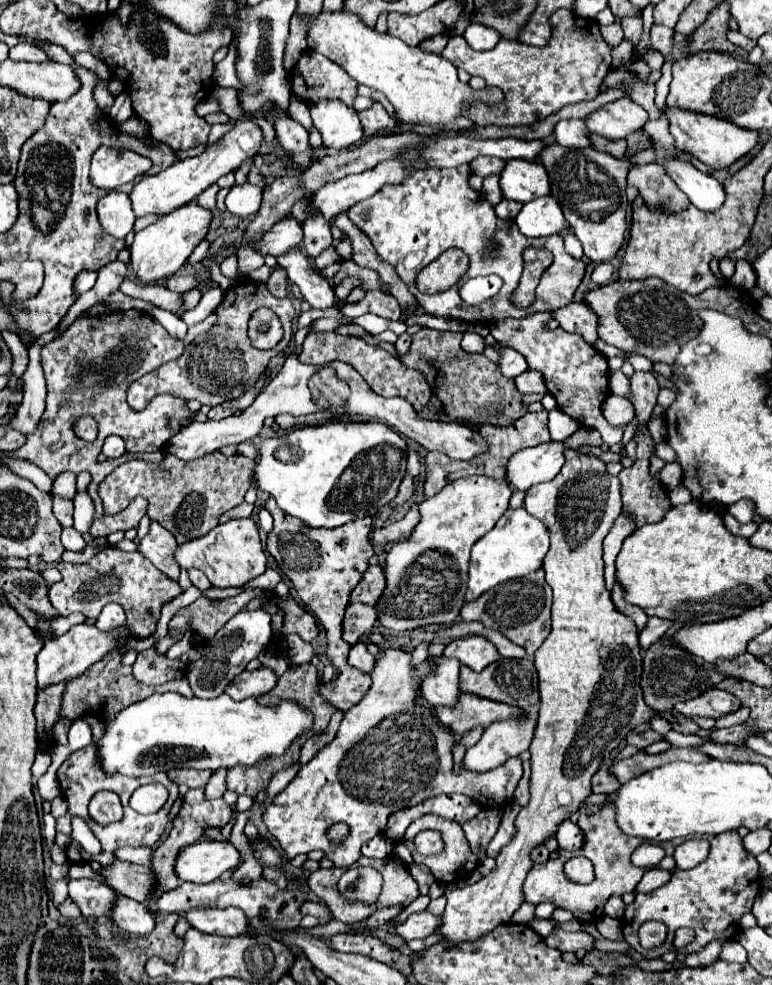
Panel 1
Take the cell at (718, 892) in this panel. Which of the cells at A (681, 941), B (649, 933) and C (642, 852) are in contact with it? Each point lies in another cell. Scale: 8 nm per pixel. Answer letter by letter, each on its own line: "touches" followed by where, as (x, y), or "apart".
A: touches (681, 927)
B: touches (658, 946)
C: touches (664, 854)

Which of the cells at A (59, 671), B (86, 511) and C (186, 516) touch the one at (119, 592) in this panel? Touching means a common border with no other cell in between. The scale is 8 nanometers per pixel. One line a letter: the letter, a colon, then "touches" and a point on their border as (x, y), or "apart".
A: touches (130, 628)
B: apart
C: apart

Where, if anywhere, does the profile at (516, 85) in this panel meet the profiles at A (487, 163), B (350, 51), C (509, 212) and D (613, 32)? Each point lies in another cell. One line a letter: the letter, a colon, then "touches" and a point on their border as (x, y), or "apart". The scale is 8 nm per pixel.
A: apart
B: touches (487, 104)
C: apart
D: touches (604, 39)

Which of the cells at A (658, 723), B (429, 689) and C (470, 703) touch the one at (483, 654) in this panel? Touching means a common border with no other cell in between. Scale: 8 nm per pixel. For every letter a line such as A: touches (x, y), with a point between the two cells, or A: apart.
A: apart
B: touches (453, 657)
C: apart

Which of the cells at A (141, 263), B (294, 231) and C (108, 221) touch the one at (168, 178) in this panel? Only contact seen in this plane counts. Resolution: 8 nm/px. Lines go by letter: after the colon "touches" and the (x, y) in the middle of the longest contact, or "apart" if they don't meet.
A: touches (177, 209)
B: apart
C: touches (131, 206)

